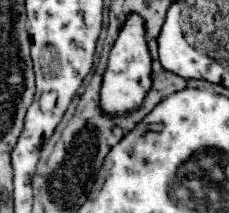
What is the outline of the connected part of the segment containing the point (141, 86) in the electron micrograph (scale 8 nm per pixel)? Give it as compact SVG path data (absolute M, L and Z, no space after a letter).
M127 21L111 49L109 65L101 85L101 109L107 115L121 115L137 109L151 89L151 57L145 41L143 21Z

